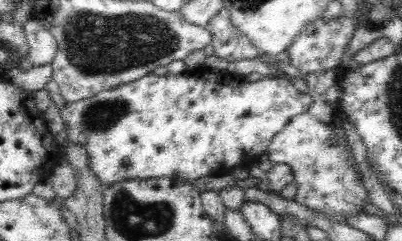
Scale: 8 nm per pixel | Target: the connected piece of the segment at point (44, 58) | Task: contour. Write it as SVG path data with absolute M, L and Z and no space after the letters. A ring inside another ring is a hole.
M35 17L28 20L23 29L28 39L28 56L22 63L28 63L28 68L51 63L57 51L57 42L53 34Z

